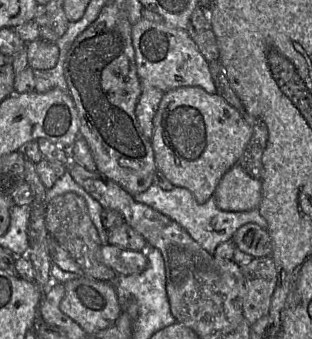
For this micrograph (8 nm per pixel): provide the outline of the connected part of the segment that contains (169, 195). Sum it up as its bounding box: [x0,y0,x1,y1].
[133,183,267,254]

